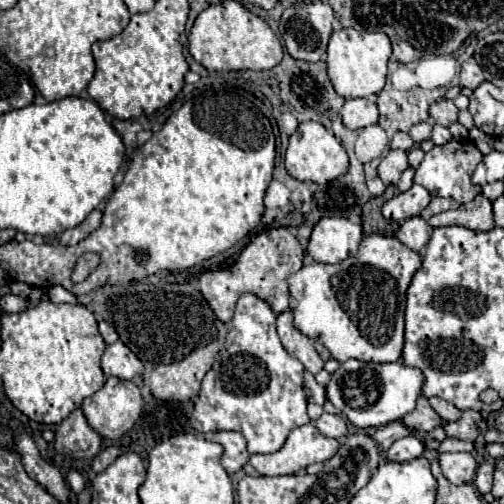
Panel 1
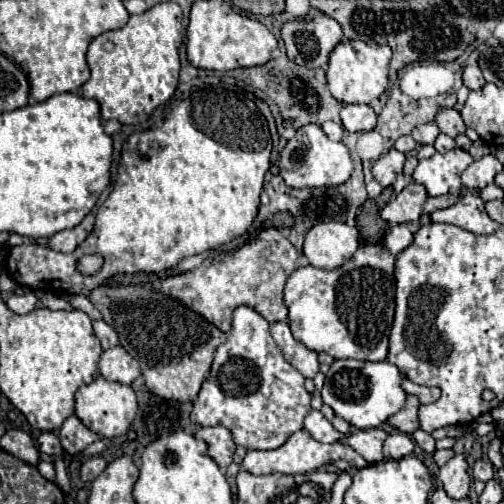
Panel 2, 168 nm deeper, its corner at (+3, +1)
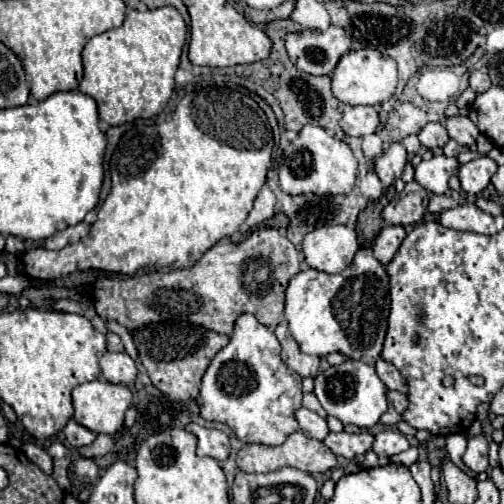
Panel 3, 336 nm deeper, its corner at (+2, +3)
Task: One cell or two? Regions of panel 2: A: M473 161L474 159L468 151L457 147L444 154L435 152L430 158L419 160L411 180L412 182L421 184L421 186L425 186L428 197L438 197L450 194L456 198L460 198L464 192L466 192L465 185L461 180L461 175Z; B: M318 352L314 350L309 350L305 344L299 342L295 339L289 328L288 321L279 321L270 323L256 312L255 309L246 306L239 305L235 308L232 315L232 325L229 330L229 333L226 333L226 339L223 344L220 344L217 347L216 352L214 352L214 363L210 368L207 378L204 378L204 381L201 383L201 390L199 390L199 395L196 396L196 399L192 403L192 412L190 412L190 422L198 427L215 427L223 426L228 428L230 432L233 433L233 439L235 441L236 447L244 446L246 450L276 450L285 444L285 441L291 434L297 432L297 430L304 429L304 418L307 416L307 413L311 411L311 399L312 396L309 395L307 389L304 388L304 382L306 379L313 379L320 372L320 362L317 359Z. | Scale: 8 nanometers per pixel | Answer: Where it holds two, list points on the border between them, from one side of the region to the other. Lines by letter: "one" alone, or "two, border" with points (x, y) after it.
A: one
B: two, border (271, 324), (269, 329), (270, 335), (274, 339), (276, 346), (282, 355), (306, 378)

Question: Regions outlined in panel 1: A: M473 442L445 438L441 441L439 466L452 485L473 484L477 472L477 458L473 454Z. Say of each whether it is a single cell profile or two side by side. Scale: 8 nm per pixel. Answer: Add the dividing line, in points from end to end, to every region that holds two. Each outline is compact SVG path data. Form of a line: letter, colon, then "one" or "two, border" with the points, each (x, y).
A: two, border (439, 453), (446, 451), (470, 451), (472, 453)

